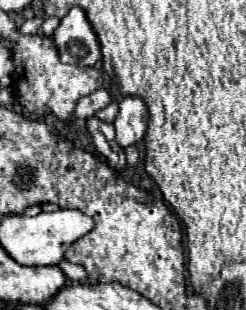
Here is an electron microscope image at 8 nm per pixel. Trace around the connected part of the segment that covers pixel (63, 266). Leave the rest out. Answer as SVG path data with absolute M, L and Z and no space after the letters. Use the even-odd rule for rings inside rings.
M61 261L61 263L59 263L59 269L63 271L63 275L65 275L67 279L77 281L77 283L81 283L81 281L87 277L87 273L85 273L85 269L83 269L81 265L73 265L73 263L69 263L69 261Z

